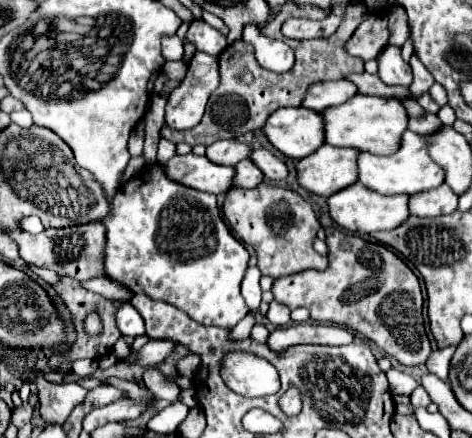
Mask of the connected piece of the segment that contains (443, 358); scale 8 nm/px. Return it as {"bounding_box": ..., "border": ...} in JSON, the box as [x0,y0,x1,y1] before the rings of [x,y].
{"bounding_box":[425,345,455,381],"border":[[[455,345],[445,347],[445,349],[435,349],[435,351],[431,353],[431,357],[427,359],[427,363],[425,363],[425,365],[427,365],[427,369],[429,369],[429,373],[433,373],[433,375],[437,375],[439,379],[447,381],[449,361],[451,361],[453,353],[455,353]]]}

